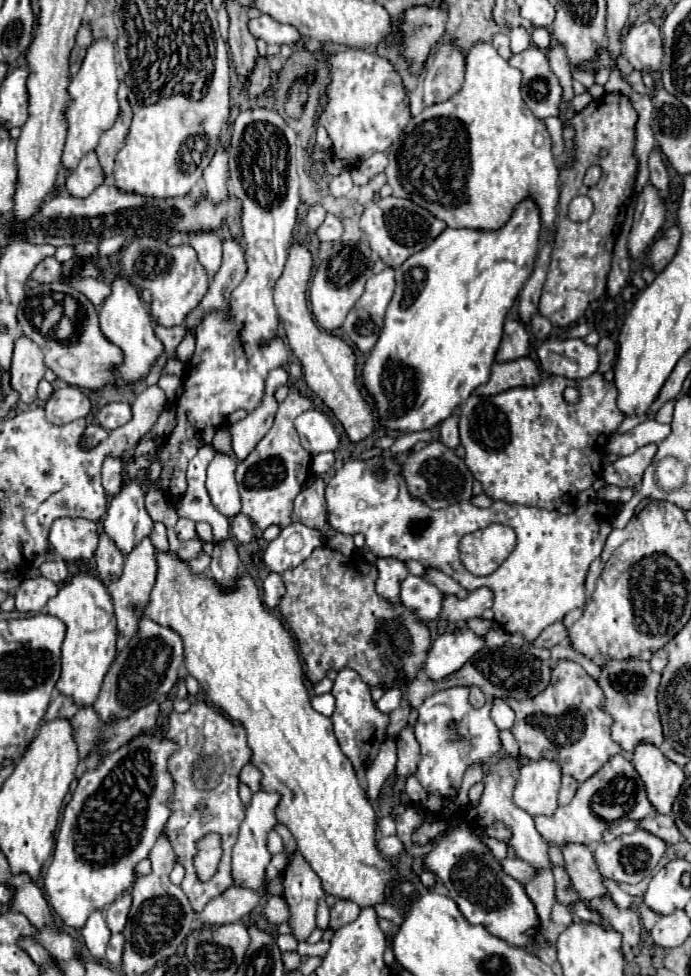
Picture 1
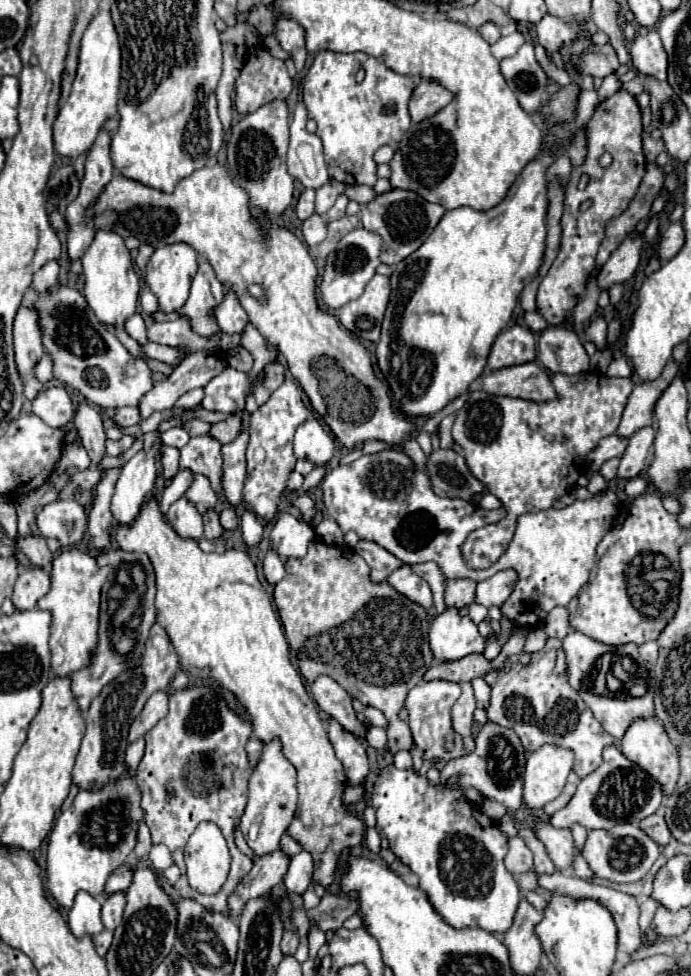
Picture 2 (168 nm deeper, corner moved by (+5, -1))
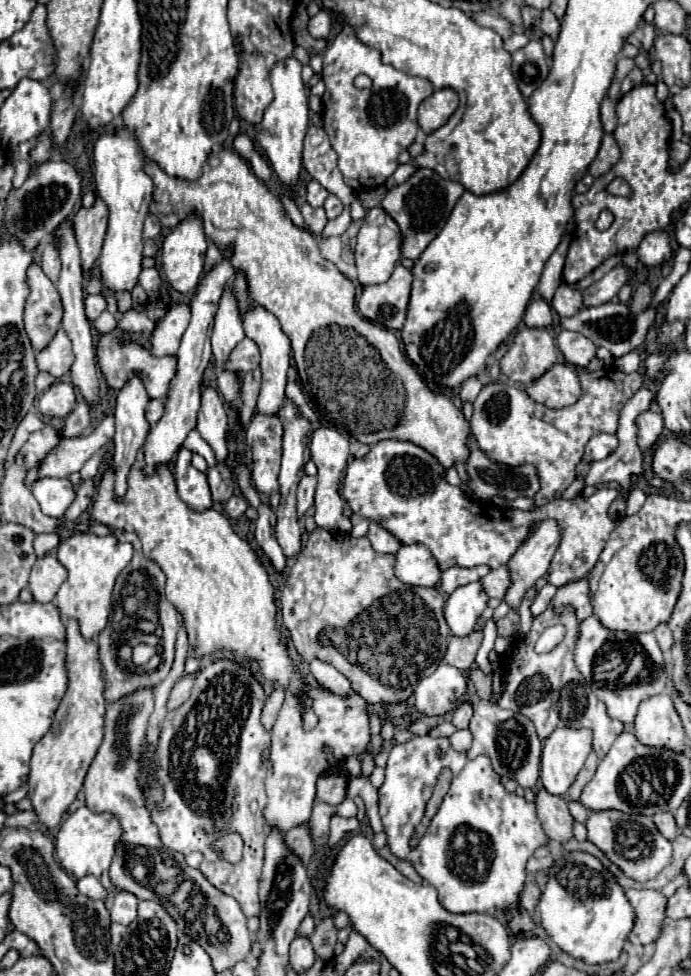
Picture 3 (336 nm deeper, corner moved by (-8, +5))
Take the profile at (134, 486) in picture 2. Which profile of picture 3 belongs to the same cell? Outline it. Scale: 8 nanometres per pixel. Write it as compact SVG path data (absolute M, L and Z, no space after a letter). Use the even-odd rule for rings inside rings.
M227 248L223 252L223 258L213 268L203 272L199 286L191 296L189 304L191 304L193 314L191 314L191 322L189 322L189 326L187 326L187 330L181 338L181 346L177 350L177 372L175 372L175 378L169 384L169 392L167 392L167 398L165 398L165 414L157 422L157 426L149 432L147 442L145 442L145 462L147 462L145 472L147 474L155 472L157 464L171 462L175 452L185 442L187 434L195 428L195 416L197 416L197 410L199 410L199 404L201 404L201 390L199 388L201 388L201 382L203 382L205 368L211 364L211 342L209 342L211 330L213 330L211 324L215 320L219 298L221 298L223 290L231 284L233 276L235 276L235 268L231 264L231 250Z

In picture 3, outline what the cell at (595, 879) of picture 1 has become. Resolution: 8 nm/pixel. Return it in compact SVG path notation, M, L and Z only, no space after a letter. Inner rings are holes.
M539 788L535 804L537 818L541 820L543 830L551 840L565 842L573 838L573 816L569 814L563 796L553 796L545 788Z

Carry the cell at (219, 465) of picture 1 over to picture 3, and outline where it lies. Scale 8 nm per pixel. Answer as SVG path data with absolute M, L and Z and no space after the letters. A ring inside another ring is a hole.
M205 384L201 392L201 408L197 414L197 426L201 438L213 448L217 460L227 458L227 412L223 400L213 384Z

